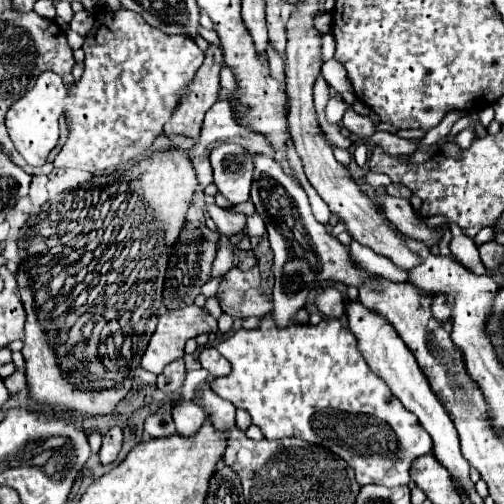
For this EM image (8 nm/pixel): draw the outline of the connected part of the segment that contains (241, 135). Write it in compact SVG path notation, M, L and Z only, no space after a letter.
M216 101L216 103L212 105L212 109L210 109L210 111L206 113L206 117L204 117L200 137L195 141L194 148L186 152L192 157L192 161L194 161L194 167L196 167L196 173L198 173L198 181L200 181L202 187L206 187L206 185L212 183L212 167L210 167L210 159L208 159L208 157L210 157L210 151L212 151L214 147L222 145L222 143L236 143L242 147L246 147L250 153L258 153L258 155L268 155L268 157L274 155L274 149L268 145L268 141L266 141L264 135L258 135L258 133L254 133L252 129L242 127L242 125L236 123L236 119L232 117L230 103L228 103L228 101Z

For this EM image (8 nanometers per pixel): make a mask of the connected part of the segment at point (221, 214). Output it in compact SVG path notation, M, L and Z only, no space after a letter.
M208 205L208 215L210 215L210 219L216 223L218 231L220 231L222 235L228 235L228 237L230 237L230 235L236 235L236 233L242 231L244 225L246 225L246 215L220 209L218 205Z

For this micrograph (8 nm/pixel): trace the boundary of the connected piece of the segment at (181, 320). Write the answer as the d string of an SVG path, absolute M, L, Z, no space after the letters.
M190 305L190 307L182 307L178 311L168 311L164 315L158 317L158 329L156 333L152 335L150 343L148 343L148 349L142 357L142 367L146 371L152 371L152 373L162 373L164 367L176 359L180 359L184 355L184 345L188 339L192 337L198 337L202 333L216 333L218 331L218 325L216 325L216 319L210 317L206 313L206 309L200 309L196 305Z

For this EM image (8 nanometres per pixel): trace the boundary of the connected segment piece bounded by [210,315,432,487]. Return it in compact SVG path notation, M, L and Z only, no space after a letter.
M264 315L256 329L236 331L218 345L218 351L232 365L230 375L216 377L210 385L218 397L228 399L238 409L246 409L252 415L252 423L260 427L266 439L300 437L334 451L356 471L358 485L408 485L412 461L432 451L428 431L418 423L414 413L402 407L402 401L392 395L386 383L370 371L366 359L362 359L358 351L354 335L340 319L322 319L318 325L290 323L290 327L278 327L272 315Z

